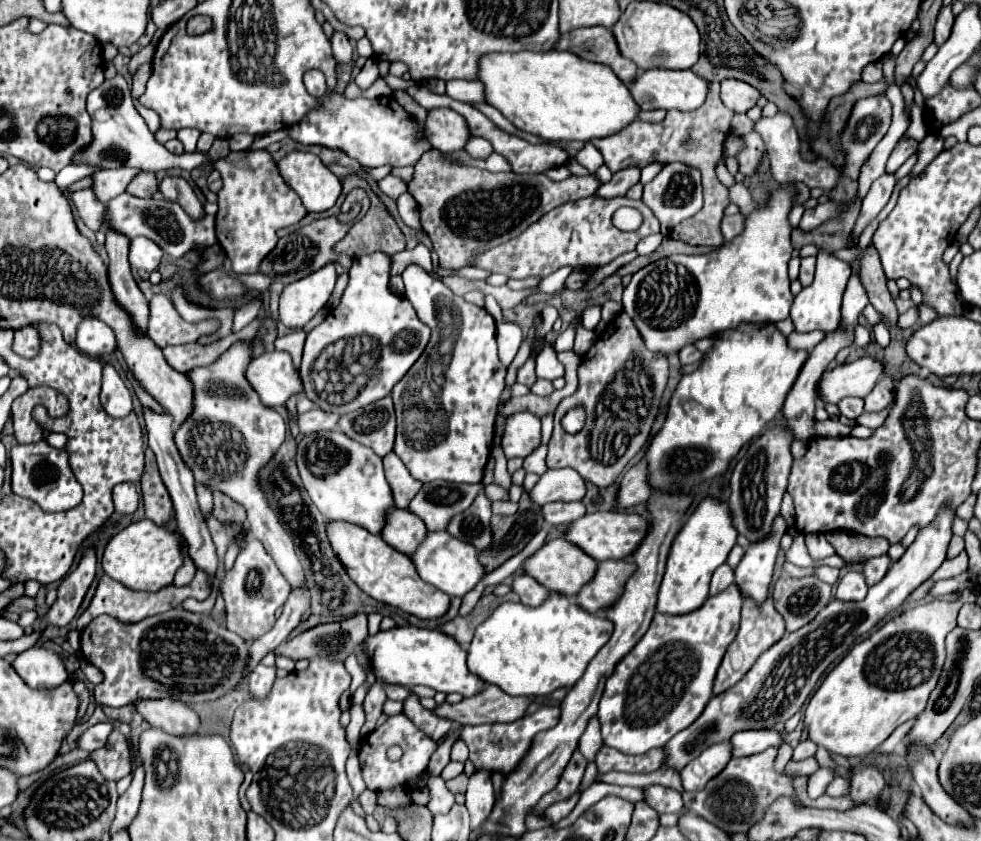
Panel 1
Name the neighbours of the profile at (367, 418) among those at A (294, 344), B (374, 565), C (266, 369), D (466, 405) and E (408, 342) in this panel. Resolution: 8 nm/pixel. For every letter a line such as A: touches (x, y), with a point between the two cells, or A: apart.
A: apart
B: apart
C: apart
D: touches (395, 421)
E: touches (364, 406)

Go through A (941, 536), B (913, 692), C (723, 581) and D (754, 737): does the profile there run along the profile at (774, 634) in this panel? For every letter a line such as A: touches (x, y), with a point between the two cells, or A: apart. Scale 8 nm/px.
A: touches (752, 665)
B: apart
C: apart
D: apart

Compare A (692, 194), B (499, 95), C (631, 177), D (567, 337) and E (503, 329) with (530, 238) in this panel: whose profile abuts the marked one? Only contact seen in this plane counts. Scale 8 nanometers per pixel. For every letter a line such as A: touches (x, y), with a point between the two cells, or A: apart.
A: touches (652, 213)
B: apart
C: touches (609, 198)
D: apart
E: apart

